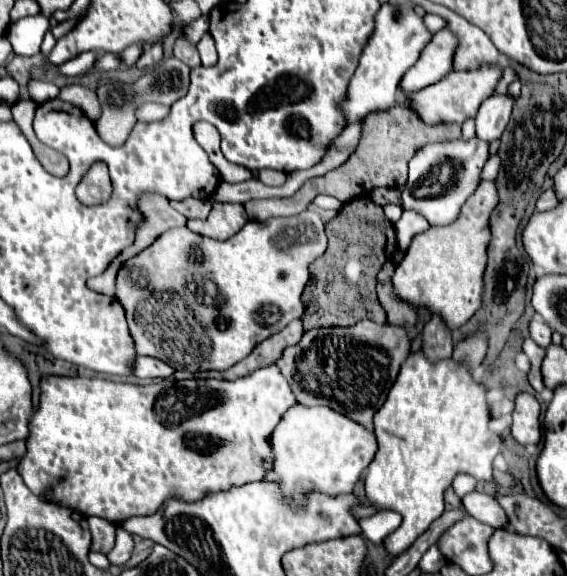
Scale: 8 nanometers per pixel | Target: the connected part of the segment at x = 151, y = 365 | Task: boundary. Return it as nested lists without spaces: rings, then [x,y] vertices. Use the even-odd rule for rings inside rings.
[[[138,356],[136,358],[136,376],[138,378],[170,378],[174,374],[174,368],[166,362],[160,362],[158,358]]]

